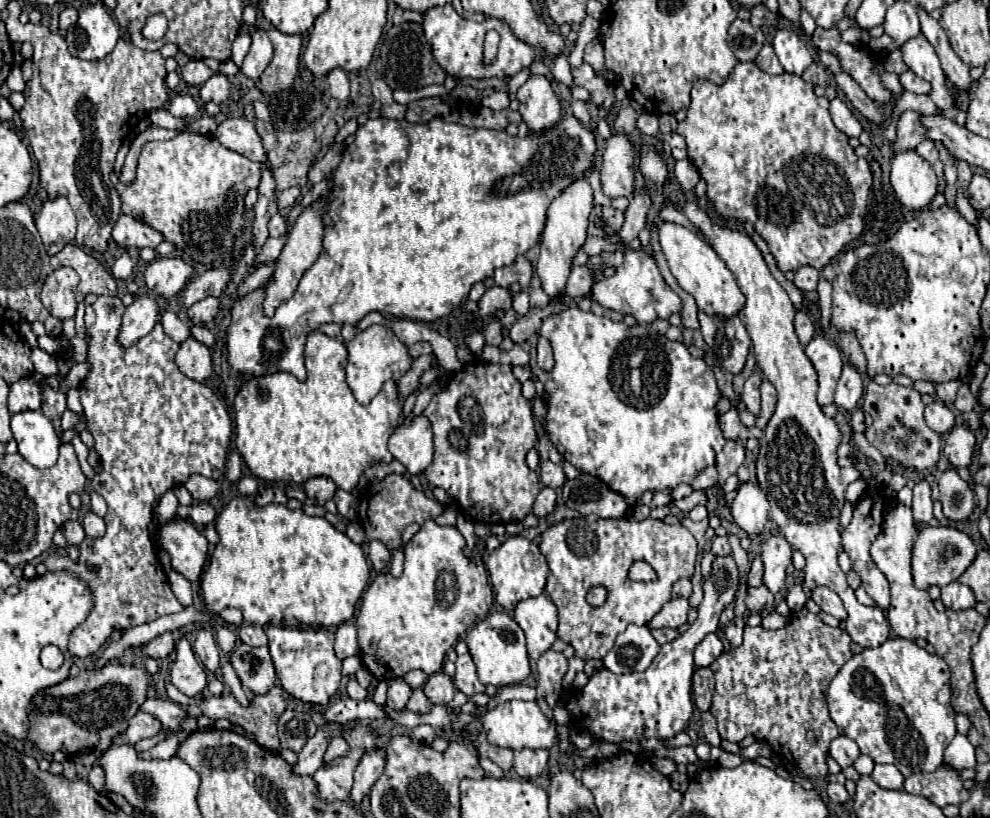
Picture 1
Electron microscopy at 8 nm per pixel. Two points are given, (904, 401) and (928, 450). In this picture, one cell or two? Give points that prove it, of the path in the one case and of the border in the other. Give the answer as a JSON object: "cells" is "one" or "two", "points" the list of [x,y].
{"cells":"one","points":[[935,445],[930,452]]}

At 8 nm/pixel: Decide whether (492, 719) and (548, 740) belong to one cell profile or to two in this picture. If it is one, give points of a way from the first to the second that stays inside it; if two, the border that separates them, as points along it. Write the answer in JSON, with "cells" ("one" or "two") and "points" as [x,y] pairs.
{"cells":"one","points":[[526,736]]}

